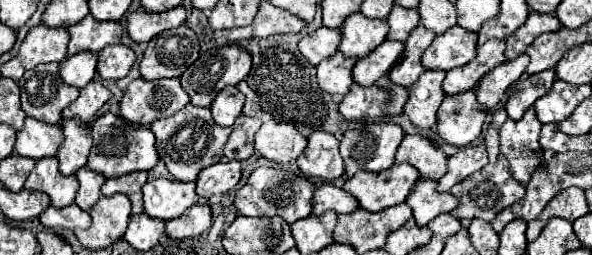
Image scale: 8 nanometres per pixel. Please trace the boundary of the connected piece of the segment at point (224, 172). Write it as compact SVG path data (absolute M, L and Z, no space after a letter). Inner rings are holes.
M217 163L211 167L205 167L197 181L195 181L195 191L199 197L213 197L213 195L223 195L231 191L241 179L241 163Z

